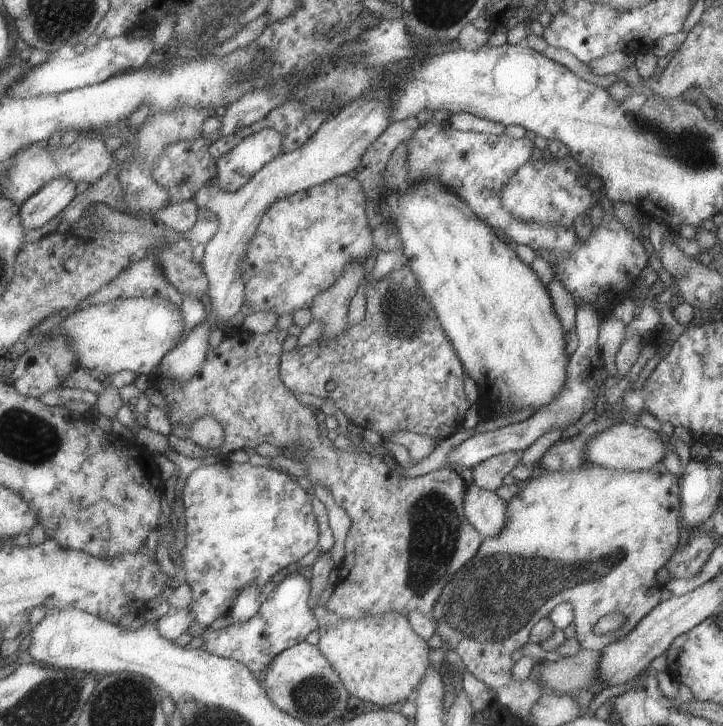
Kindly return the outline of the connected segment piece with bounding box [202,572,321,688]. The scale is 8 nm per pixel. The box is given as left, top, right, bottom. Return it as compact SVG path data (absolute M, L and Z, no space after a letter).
M298 572L292 573L276 587L264 601L260 612L254 618L248 619L248 622L234 623L217 631L210 628L204 630L203 648L219 657L247 664L266 688L272 663L278 655L308 640L309 636L320 628L320 621L311 605L312 593L313 581Z

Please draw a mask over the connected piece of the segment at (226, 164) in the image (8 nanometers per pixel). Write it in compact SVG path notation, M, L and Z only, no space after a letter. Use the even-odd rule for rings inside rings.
M264 129L246 137L242 144L236 146L223 157L211 160L217 164L217 175L209 182L210 185L221 186L224 190L238 192L244 188L267 164L280 158L285 152L285 136L278 129Z

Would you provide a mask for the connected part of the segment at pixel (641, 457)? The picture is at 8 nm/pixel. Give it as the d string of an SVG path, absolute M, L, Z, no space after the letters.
M641 422L637 424L620 423L598 433L592 440L589 440L587 460L609 469L645 471L664 460L666 449L666 444L662 441L660 434L644 426Z

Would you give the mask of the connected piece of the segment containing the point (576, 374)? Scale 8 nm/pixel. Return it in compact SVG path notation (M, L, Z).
M577 302L575 326L578 333L578 348L569 356L569 365L567 366L567 379L564 388L554 397L552 402L543 406L526 420L503 426L495 431L473 435L462 444L452 449L447 458L445 466L460 472L462 469L472 470L479 462L487 458L505 453L508 451L523 452L529 446L532 446L540 436L548 434L558 428L565 430L571 424L576 423L580 417L589 409L594 408L594 366L600 356L598 337L600 332L601 320L597 315L595 306L592 303Z

